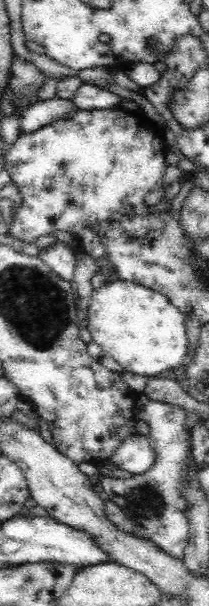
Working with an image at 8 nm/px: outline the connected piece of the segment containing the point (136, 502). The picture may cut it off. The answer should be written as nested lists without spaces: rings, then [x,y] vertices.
[[[144,392],[136,394],[135,417],[145,421],[150,427],[150,445],[154,447],[156,460],[154,464],[142,474],[129,479],[119,479],[100,475],[100,481],[109,500],[117,504],[127,515],[129,520],[141,526],[142,531],[137,535],[151,540],[161,552],[176,559],[182,559],[188,547],[190,523],[186,517],[188,503],[179,494],[179,485],[183,483],[183,469],[185,459],[191,457],[191,447],[185,435],[185,411],[178,406],[149,399]]]

